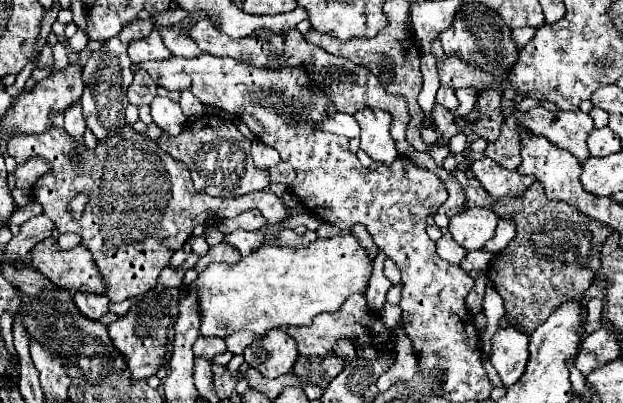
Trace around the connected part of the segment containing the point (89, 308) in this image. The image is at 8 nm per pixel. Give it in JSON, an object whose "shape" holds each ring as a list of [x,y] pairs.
{"shape":[[[74,293],[74,303],[90,319],[100,319],[104,313],[108,313],[110,299],[106,299],[106,295],[96,295],[96,293]]]}

